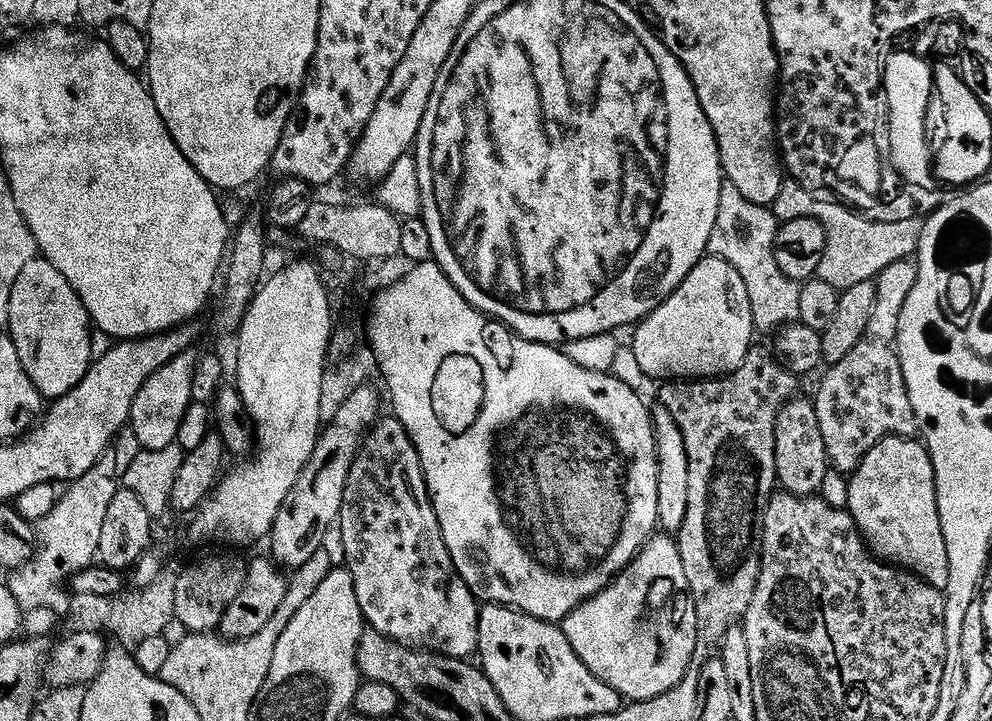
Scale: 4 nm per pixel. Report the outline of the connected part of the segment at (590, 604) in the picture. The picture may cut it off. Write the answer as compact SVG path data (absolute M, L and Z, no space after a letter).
M668 534L653 535L652 539L640 549L640 553L633 558L632 563L625 566L615 576L612 583L607 584L597 596L591 596L586 602L582 602L582 606L578 606L573 610L562 621L562 627L570 646L574 650L574 654L578 654L578 658L590 670L590 674L594 674L599 680L606 682L606 686L613 688L625 701L653 700L670 690L674 690L674 686L678 686L684 681L684 675L693 667L692 659L698 655L696 646L696 601L693 600L692 594L688 590L688 579L686 578L686 570L682 566L679 543Z

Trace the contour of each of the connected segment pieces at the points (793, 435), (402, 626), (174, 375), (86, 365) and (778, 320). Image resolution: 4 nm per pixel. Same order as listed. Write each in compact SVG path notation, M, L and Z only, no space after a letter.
M800 399L789 400L778 414L778 422L776 423L776 478L783 491L795 496L814 496L819 493L822 480L830 470L828 451L826 450L826 442L822 442L822 430L818 426L815 403L811 399Z
M388 414L383 418L377 419L374 427L365 435L356 461L350 466L350 474L346 482L346 490L342 498L340 507L340 544L344 547L343 563L348 569L348 573L354 578L354 590L358 594L358 606L362 606L364 623L371 631L380 632L384 636L389 636L391 640L396 640L400 644L405 644L408 648L418 648L425 652L435 652L437 656L449 656L455 660L462 660L472 655L480 647L480 609L476 596L462 582L462 578L456 573L456 567L452 564L450 550L446 550L446 542L442 538L442 526L438 526L438 514L434 514L432 499L428 497L428 487L424 481L424 471L418 458L418 450L406 434L402 422L395 414Z
M189 350L180 356L175 356L162 370L155 372L138 390L138 398L134 398L130 432L136 435L139 447L145 452L164 454L168 447L176 444L178 426L182 426L182 418L186 418L186 410L193 404L192 383L194 382L194 366L198 356Z
M46 259L32 260L18 274L14 294L10 294L10 322L6 331L14 346L18 346L18 358L22 358L30 382L45 398L59 398L74 390L94 363L90 350L94 325L86 306L82 306L74 286Z
M725 186L719 199L718 217L714 224L714 234L708 243L708 252L719 260L730 262L738 274L742 274L742 282L746 282L746 294L750 294L750 310L754 314L754 326L757 333L770 332L776 334L781 328L797 323L799 314L799 294L801 285L794 280L788 280L774 258L776 236L780 222L771 209L763 204L746 202L738 190Z

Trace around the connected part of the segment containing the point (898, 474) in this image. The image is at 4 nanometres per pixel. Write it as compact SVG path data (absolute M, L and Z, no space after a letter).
M887 436L865 454L856 471L848 480L849 504L856 529L868 545L868 551L877 560L891 564L903 571L911 572L925 580L930 586L944 590L950 582L950 558L946 558L946 538L942 538L942 526L938 518L936 501L936 479L934 466L928 453L919 439L906 436Z

